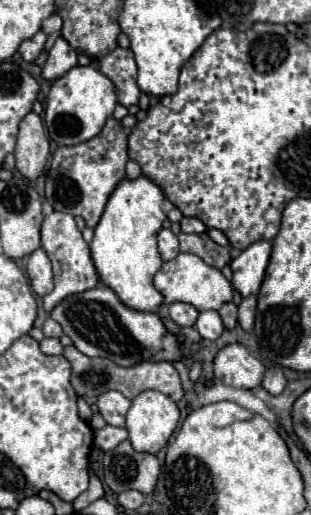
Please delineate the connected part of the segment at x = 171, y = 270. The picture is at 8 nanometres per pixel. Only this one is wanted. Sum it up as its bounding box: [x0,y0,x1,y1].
[155,253,233,311]

